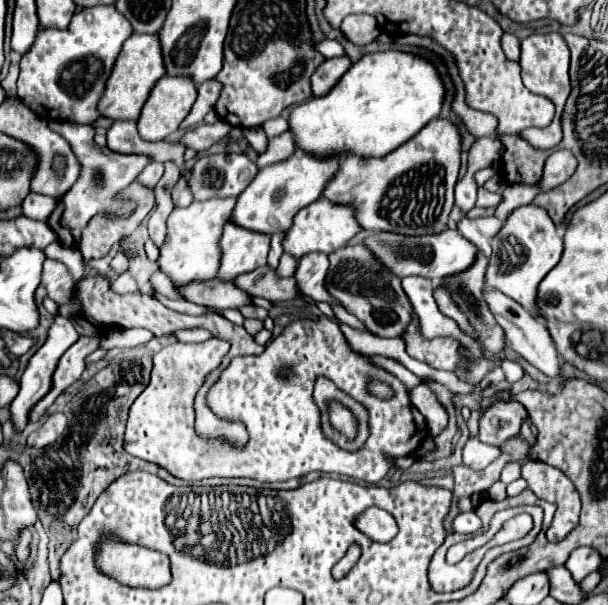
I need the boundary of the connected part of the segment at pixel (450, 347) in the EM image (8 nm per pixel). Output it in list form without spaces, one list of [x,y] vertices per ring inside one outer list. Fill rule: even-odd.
[[[413,313],[411,323],[403,331],[401,339],[405,341],[405,349],[411,357],[419,357],[427,365],[443,371],[457,371],[463,359],[469,363],[475,361],[475,355],[455,337],[435,337],[427,339],[421,335],[419,317]]]

